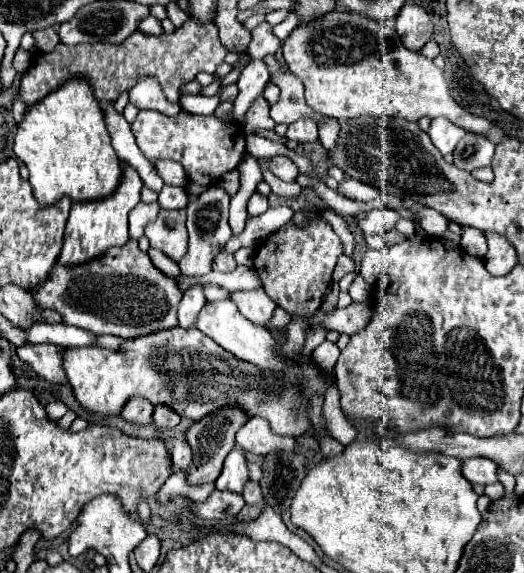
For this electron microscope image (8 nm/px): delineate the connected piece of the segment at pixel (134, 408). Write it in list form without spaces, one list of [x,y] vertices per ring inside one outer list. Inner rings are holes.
[[[128,399],[126,407],[122,409],[122,417],[136,425],[146,425],[152,421],[154,405],[148,399]]]

